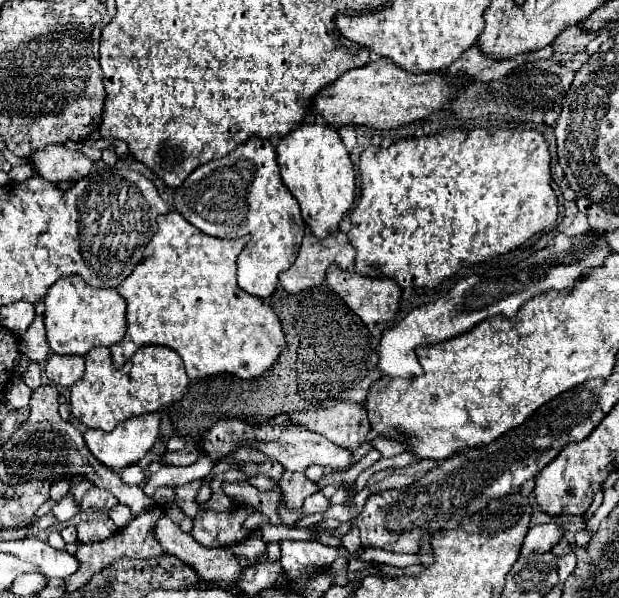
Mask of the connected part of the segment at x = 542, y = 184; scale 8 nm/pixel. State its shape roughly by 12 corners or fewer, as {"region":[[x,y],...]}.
{"region":[[536,129],[360,157],[354,271],[434,287],[558,219]]}

